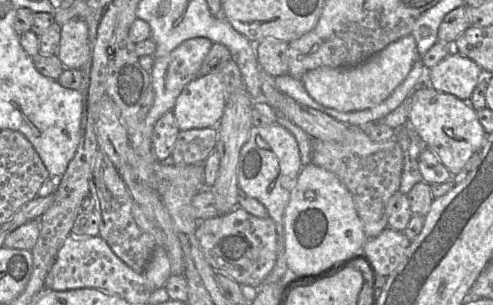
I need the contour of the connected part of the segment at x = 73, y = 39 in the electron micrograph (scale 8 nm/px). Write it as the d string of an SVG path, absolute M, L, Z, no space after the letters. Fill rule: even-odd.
M72 19L61 25L57 57L66 68L80 69L88 61L90 45L88 26L84 19Z

